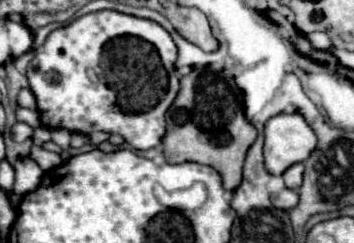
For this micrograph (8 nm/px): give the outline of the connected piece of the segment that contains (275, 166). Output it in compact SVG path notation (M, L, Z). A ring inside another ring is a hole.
M300 112L278 114L266 122L264 162L270 174L280 176L296 162L304 162L316 148L316 134Z

